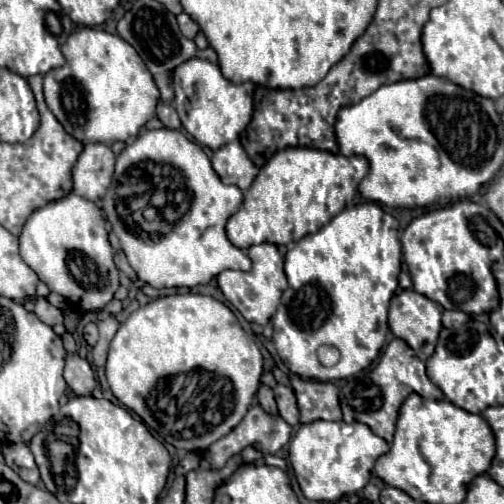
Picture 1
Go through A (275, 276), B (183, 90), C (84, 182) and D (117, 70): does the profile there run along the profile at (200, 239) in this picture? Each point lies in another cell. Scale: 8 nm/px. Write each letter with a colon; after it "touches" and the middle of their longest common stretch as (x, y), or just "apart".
A: touches (237, 269)
B: touches (194, 140)
C: touches (111, 179)
D: touches (137, 135)

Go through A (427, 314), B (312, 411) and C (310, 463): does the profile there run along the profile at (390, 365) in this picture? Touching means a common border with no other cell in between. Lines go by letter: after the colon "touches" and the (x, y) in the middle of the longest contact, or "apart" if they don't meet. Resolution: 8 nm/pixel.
A: touches (405, 341)
B: touches (338, 397)
C: touches (373, 431)

